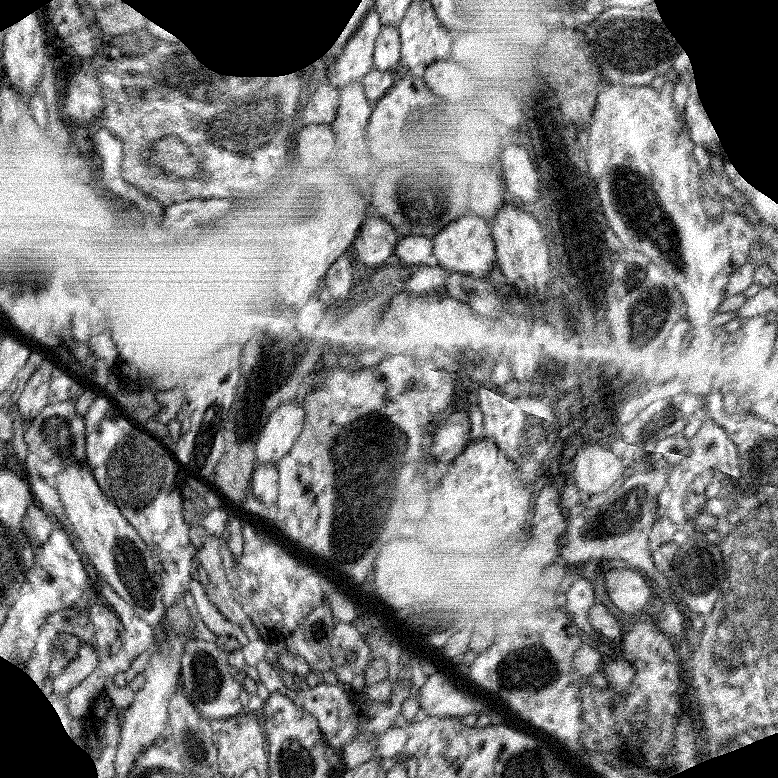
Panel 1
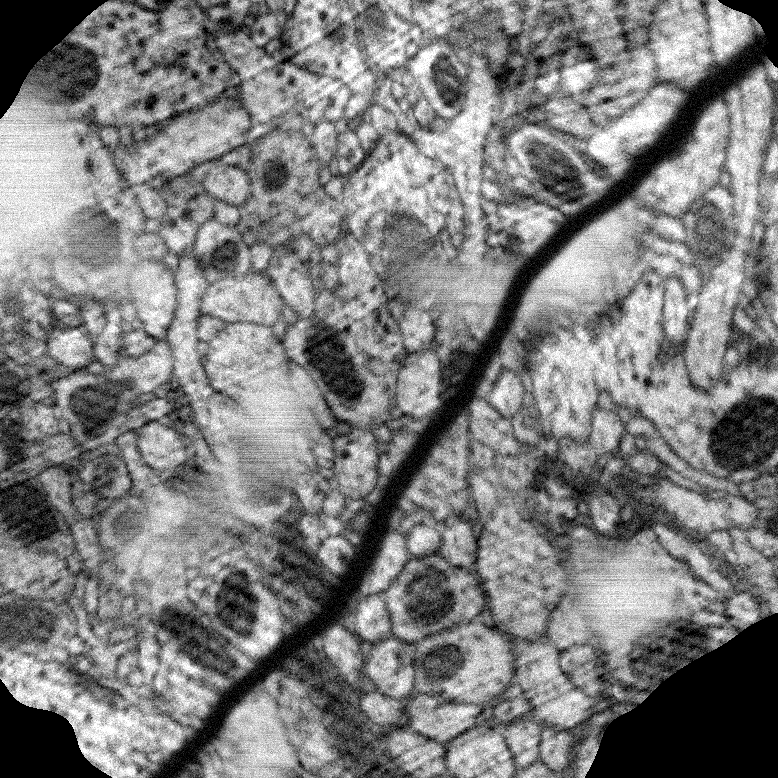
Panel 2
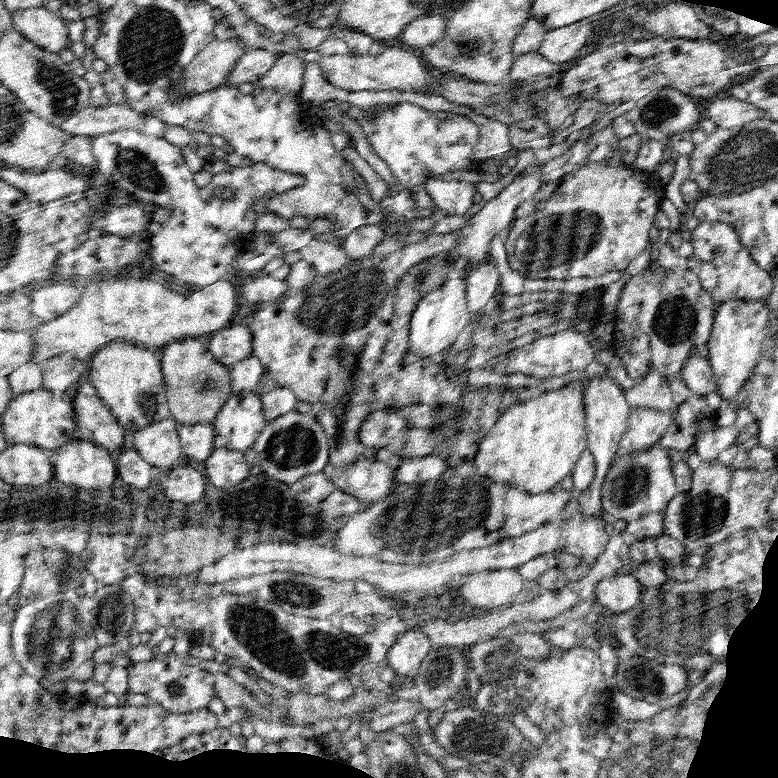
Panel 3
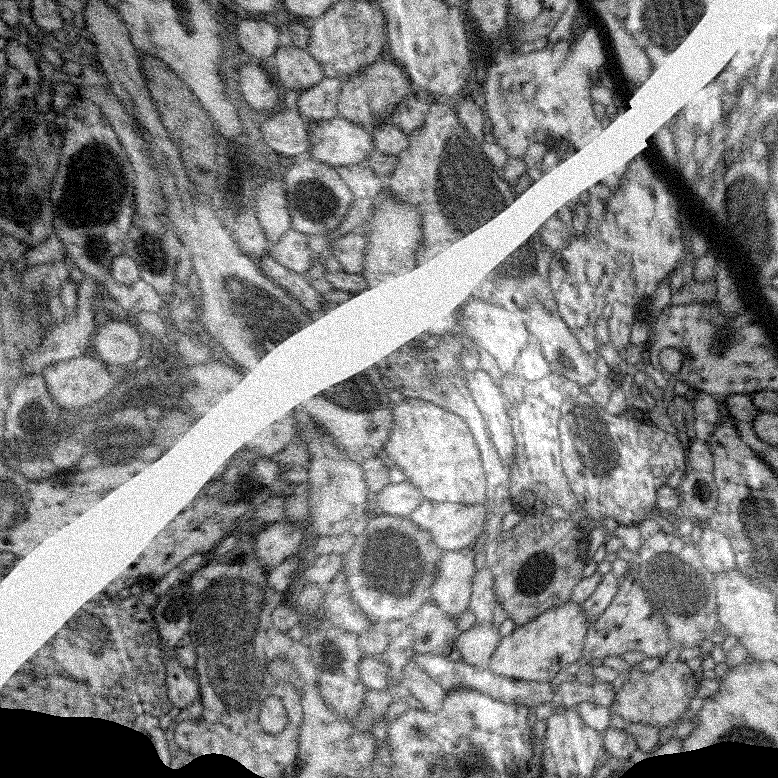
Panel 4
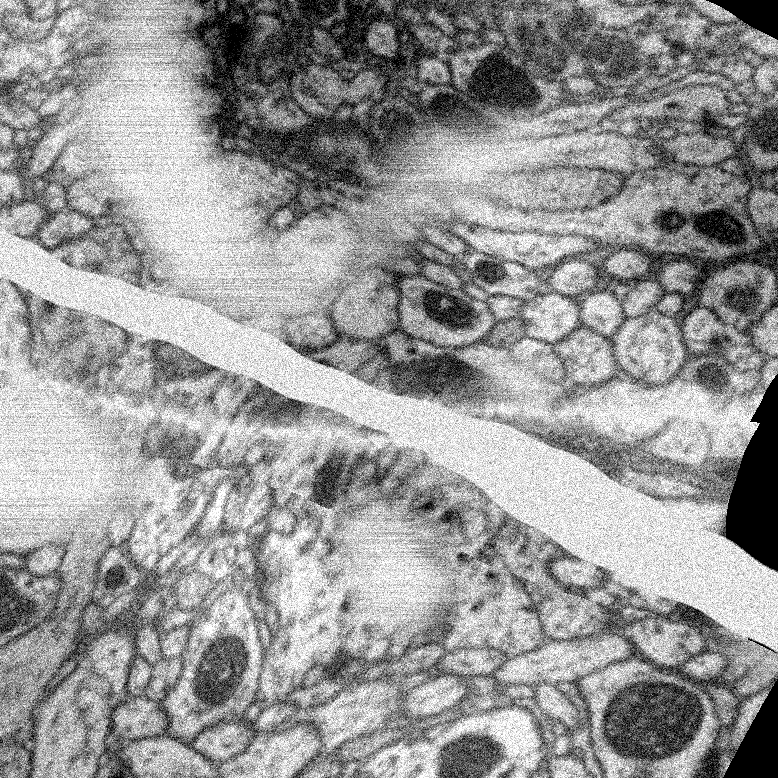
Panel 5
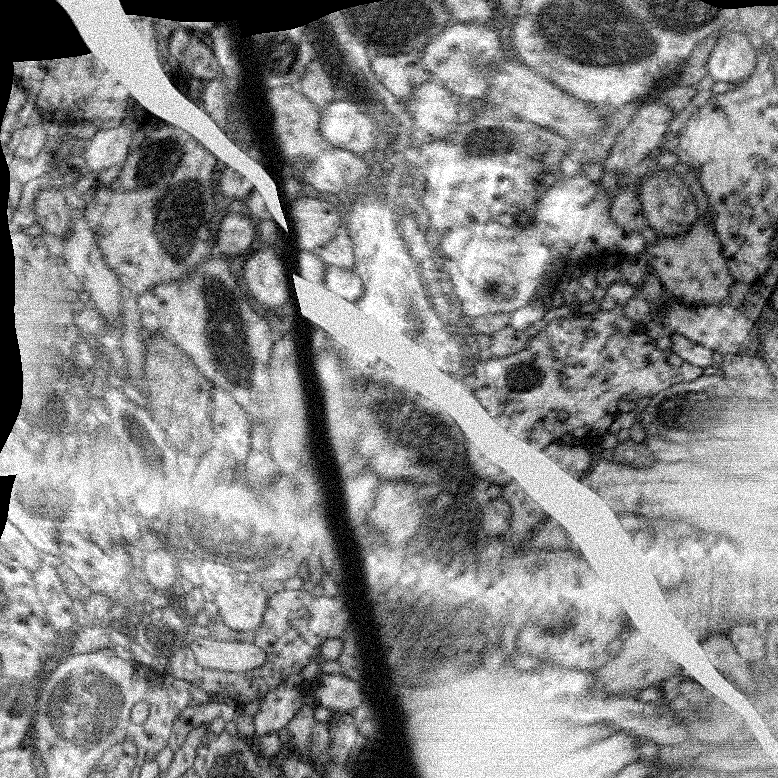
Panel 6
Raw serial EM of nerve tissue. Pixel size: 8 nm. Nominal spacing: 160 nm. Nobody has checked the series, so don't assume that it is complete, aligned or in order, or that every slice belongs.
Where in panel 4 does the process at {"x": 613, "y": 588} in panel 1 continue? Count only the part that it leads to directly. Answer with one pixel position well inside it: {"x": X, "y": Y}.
{"x": 279, "y": 543}

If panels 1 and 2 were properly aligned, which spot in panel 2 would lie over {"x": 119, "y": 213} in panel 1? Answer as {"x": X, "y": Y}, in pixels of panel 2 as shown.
{"x": 691, "y": 513}

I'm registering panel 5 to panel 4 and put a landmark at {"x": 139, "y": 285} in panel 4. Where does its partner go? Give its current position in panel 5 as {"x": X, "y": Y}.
{"x": 417, "y": 83}

